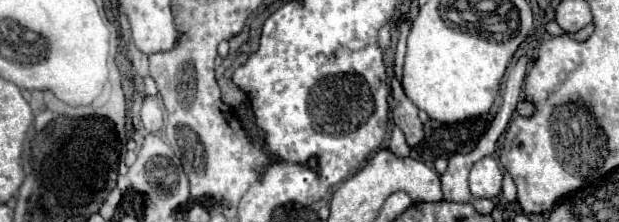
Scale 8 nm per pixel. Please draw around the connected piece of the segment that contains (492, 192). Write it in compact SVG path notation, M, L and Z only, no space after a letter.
M483 157L477 161L469 173L469 189L477 199L493 199L501 193L503 171L493 157Z

